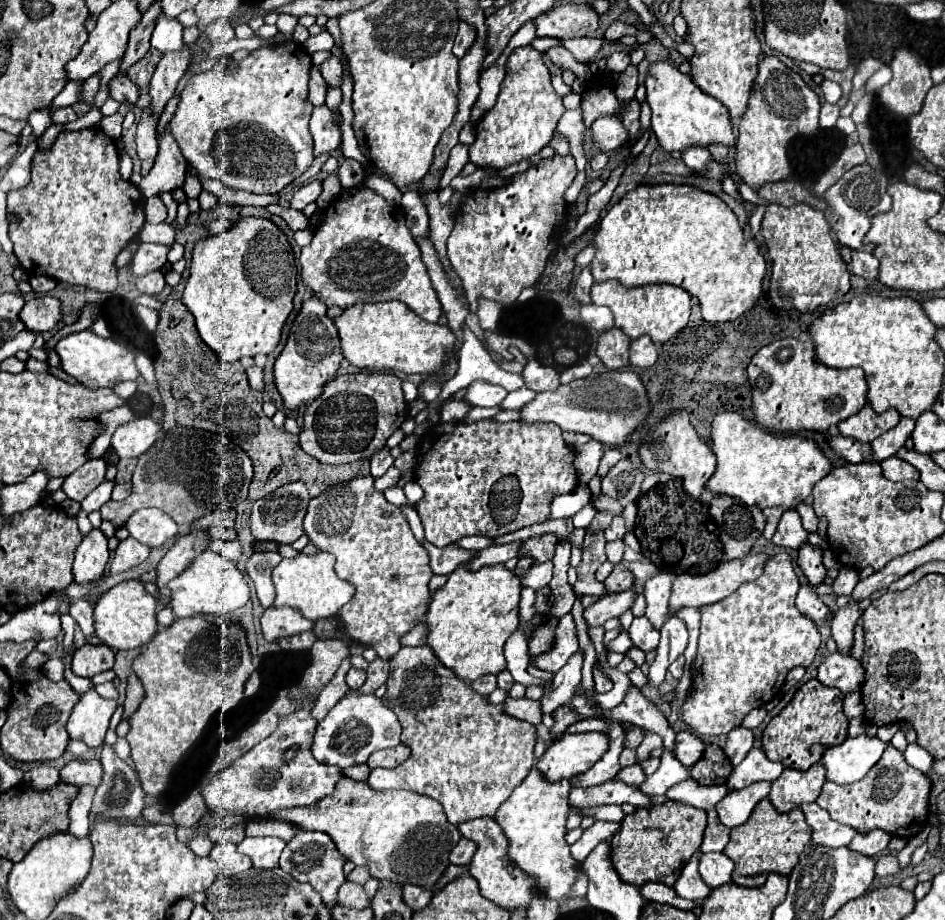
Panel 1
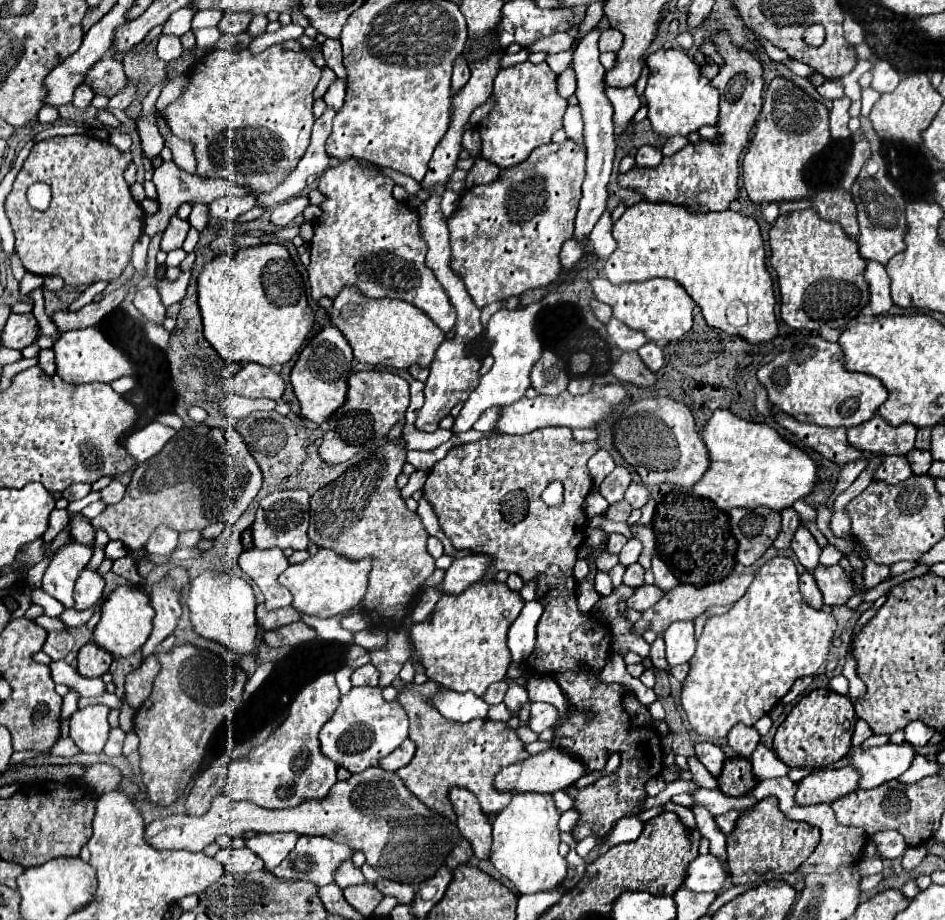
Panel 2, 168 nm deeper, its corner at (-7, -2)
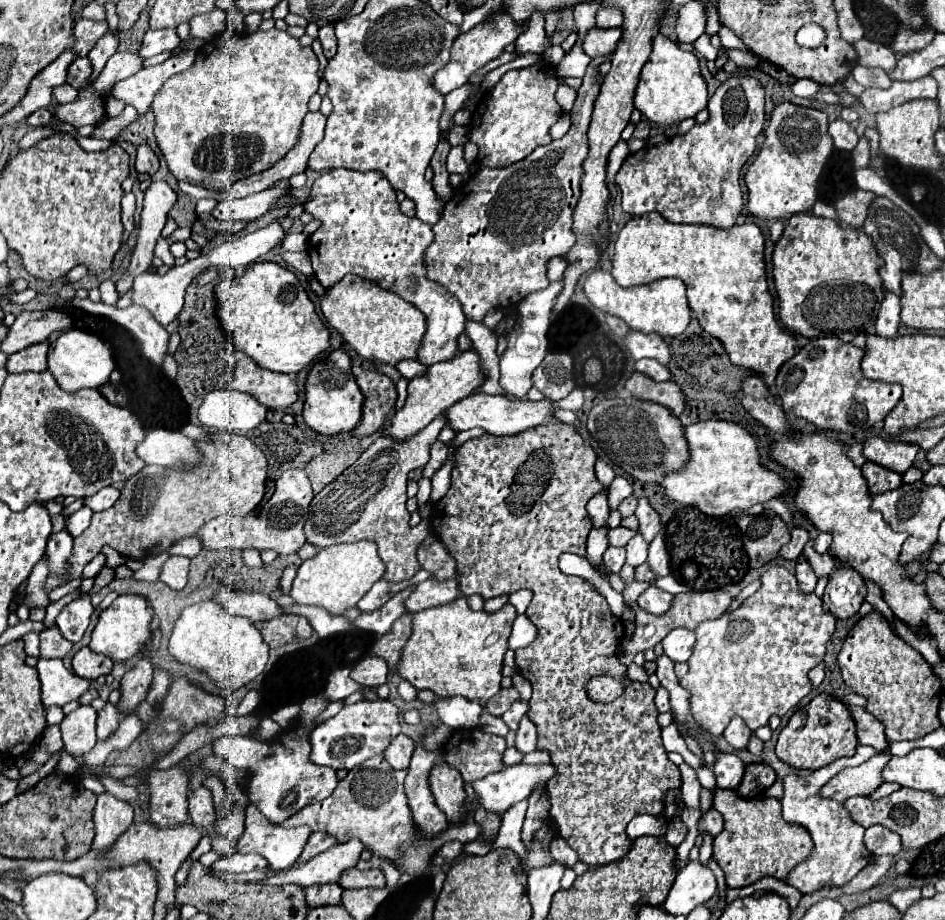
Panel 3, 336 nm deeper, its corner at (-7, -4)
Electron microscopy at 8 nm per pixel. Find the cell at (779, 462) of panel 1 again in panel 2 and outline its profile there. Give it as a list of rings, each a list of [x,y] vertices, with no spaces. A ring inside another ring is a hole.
[[[715,410],[703,430],[703,442],[707,444],[711,466],[705,472],[705,476],[693,486],[693,494],[701,496],[701,498],[709,498],[719,510],[729,510],[735,506],[739,506],[739,508],[765,506],[765,508],[781,512],[783,508],[793,506],[795,500],[811,494],[811,490],[817,482],[819,464],[807,452],[803,452],[801,448],[787,442],[769,424],[757,424],[751,420],[743,420],[729,410]]]

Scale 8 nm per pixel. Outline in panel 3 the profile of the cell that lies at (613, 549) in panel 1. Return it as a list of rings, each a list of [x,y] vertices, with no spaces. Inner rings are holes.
[[[635,534],[629,540],[629,544],[625,546],[625,550],[627,550],[627,564],[631,564],[631,566],[643,564],[647,560],[647,548],[649,548],[649,544],[643,540],[643,536]]]

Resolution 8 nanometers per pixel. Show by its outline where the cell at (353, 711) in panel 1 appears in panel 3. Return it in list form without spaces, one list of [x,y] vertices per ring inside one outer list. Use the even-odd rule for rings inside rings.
[[[361,700],[357,704],[345,706],[337,716],[325,720],[319,724],[311,736],[311,762],[319,766],[329,766],[333,770],[345,768],[351,770],[355,766],[361,766],[363,760],[369,756],[381,754],[395,736],[401,734],[401,720],[399,720],[399,708],[391,700]]]

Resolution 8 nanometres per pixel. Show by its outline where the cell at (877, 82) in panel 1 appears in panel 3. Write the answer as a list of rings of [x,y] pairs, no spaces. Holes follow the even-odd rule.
[[[855,66],[853,76],[861,86],[877,86],[877,88],[889,88],[891,80],[883,68],[867,68],[867,66]]]

